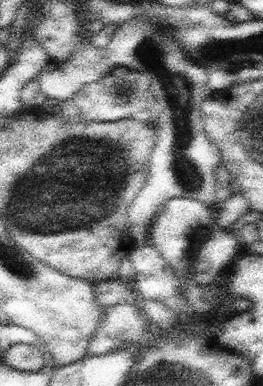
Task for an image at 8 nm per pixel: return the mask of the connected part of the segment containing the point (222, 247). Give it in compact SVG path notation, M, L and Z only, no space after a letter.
M213 225L212 234L200 245L192 261L192 278L204 287L222 275L225 267L237 257L241 246L237 232L223 231Z

